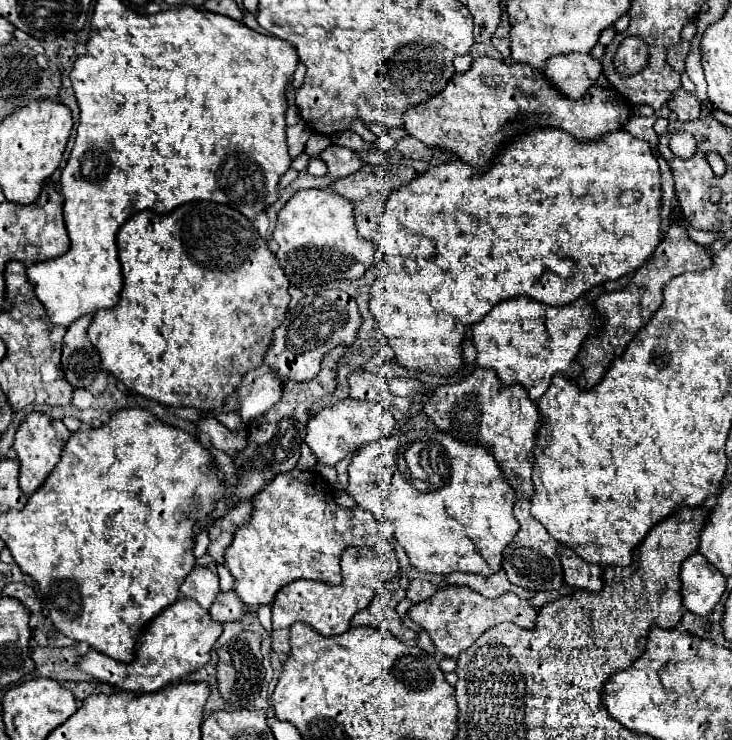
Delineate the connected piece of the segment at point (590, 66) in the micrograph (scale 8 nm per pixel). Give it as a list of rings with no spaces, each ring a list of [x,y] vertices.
[[[569,53],[551,57],[545,65],[545,77],[567,97],[579,99],[595,85],[601,75],[601,63],[589,53]]]

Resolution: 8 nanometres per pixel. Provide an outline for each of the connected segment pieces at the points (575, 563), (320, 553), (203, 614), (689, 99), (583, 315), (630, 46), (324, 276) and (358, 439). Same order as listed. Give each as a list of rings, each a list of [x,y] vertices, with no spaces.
[[[561,547],[561,565],[565,571],[565,583],[575,589],[587,591],[601,591],[603,587],[603,567],[585,563],[575,555],[573,549]]]
[[[297,471],[281,473],[277,475],[259,495],[253,497],[253,519],[249,525],[243,525],[237,529],[233,543],[225,551],[225,565],[231,571],[235,585],[233,591],[241,597],[245,613],[257,615],[257,609],[261,605],[271,605],[277,591],[285,585],[289,585],[295,579],[313,579],[321,583],[339,585],[343,581],[341,577],[341,553],[347,547],[365,547],[375,545],[377,541],[393,539],[393,527],[383,521],[375,521],[371,513],[365,509],[355,507],[345,509],[335,503],[335,491],[333,487],[317,473],[311,471]]]
[[[179,597],[175,605],[167,607],[147,625],[147,631],[141,635],[141,641],[137,643],[137,653],[133,663],[121,663],[91,649],[85,657],[79,659],[77,665],[85,673],[91,673],[95,679],[111,683],[119,689],[151,693],[203,667],[209,661],[209,653],[221,633],[223,625],[219,621],[213,621],[207,609],[203,609],[197,601]]]
[[[677,89],[671,99],[669,99],[669,109],[677,113],[679,121],[691,121],[691,119],[699,119],[701,115],[701,105],[697,101],[695,95],[685,93],[683,89]]]
[[[517,297],[495,305],[479,323],[471,327],[471,339],[477,347],[477,365],[493,369],[505,387],[521,383],[529,397],[537,401],[551,385],[553,375],[579,379],[581,367],[575,363],[583,341],[599,333],[605,325],[595,315],[595,307],[587,297],[579,297],[563,307],[549,307],[529,297]]]
[[[627,37],[621,41],[615,56],[615,64],[621,66],[621,75],[633,75],[647,67],[649,61],[649,49],[647,43],[641,37]]]
[[[307,189],[297,191],[289,203],[281,209],[277,229],[273,233],[273,239],[279,245],[277,259],[281,263],[281,269],[285,271],[289,283],[293,287],[313,287],[313,285],[325,285],[335,279],[359,279],[365,275],[365,271],[375,263],[377,251],[371,241],[361,239],[355,227],[353,217],[353,203],[339,193],[331,189]]]
[[[345,399],[339,401],[331,409],[319,411],[307,425],[307,437],[305,443],[315,453],[317,463],[335,467],[341,459],[345,459],[349,453],[361,449],[367,443],[373,443],[377,439],[389,437],[395,429],[395,419],[387,409],[383,409],[379,403],[367,403],[367,401],[355,401]]]

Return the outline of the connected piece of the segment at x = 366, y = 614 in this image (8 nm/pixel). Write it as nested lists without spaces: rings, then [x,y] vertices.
[[[381,591],[373,597],[367,609],[359,611],[351,619],[351,625],[353,627],[381,627],[385,631],[391,631],[395,637],[399,637],[399,641],[407,645],[415,645],[417,633],[401,623],[401,617],[397,615],[395,605],[397,605],[397,599],[389,591]]]

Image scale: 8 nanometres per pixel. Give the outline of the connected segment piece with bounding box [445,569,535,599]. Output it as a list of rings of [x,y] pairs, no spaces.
[[[497,571],[495,575],[489,575],[489,577],[479,577],[479,575],[467,575],[467,573],[453,573],[453,575],[447,575],[445,577],[449,585],[465,585],[469,589],[475,589],[477,593],[481,593],[483,597],[487,599],[493,599],[493,597],[499,597],[503,593],[515,593],[517,597],[521,599],[533,599],[535,597],[535,591],[527,591],[523,587],[517,587],[517,585],[511,585],[507,581],[507,575],[501,571]]]

